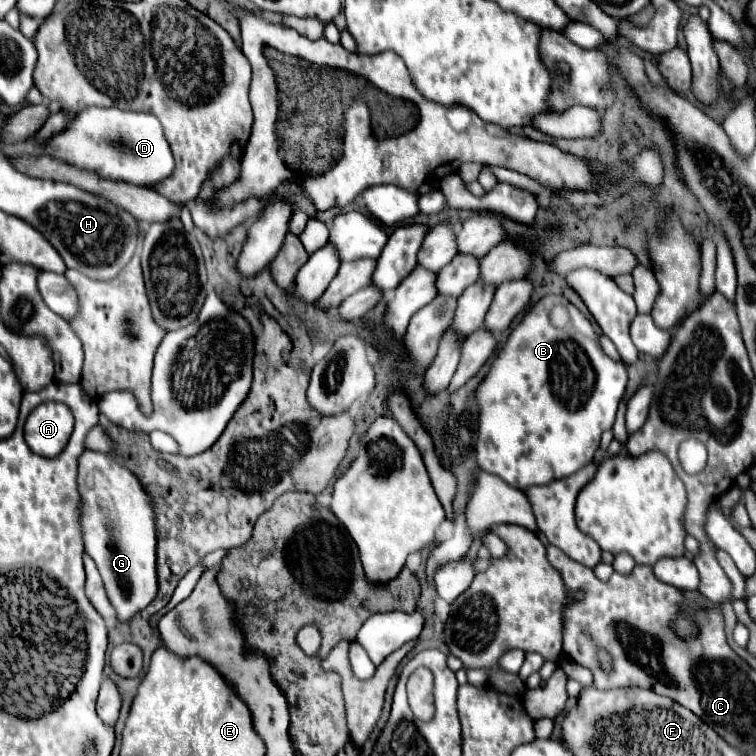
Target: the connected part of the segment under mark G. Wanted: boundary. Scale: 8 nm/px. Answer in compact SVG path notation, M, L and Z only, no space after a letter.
M83 451L79 457L79 493L83 499L83 541L85 551L97 563L103 577L107 597L117 611L119 623L129 623L139 611L143 611L157 597L157 517L153 511L151 497L139 483L139 479L119 465L113 457L109 459L99 451Z

